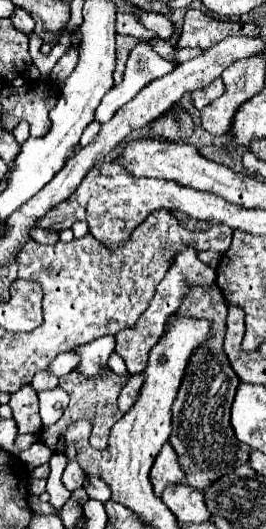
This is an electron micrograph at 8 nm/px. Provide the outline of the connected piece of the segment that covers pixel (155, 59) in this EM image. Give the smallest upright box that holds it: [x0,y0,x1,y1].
[94,41,174,123]

